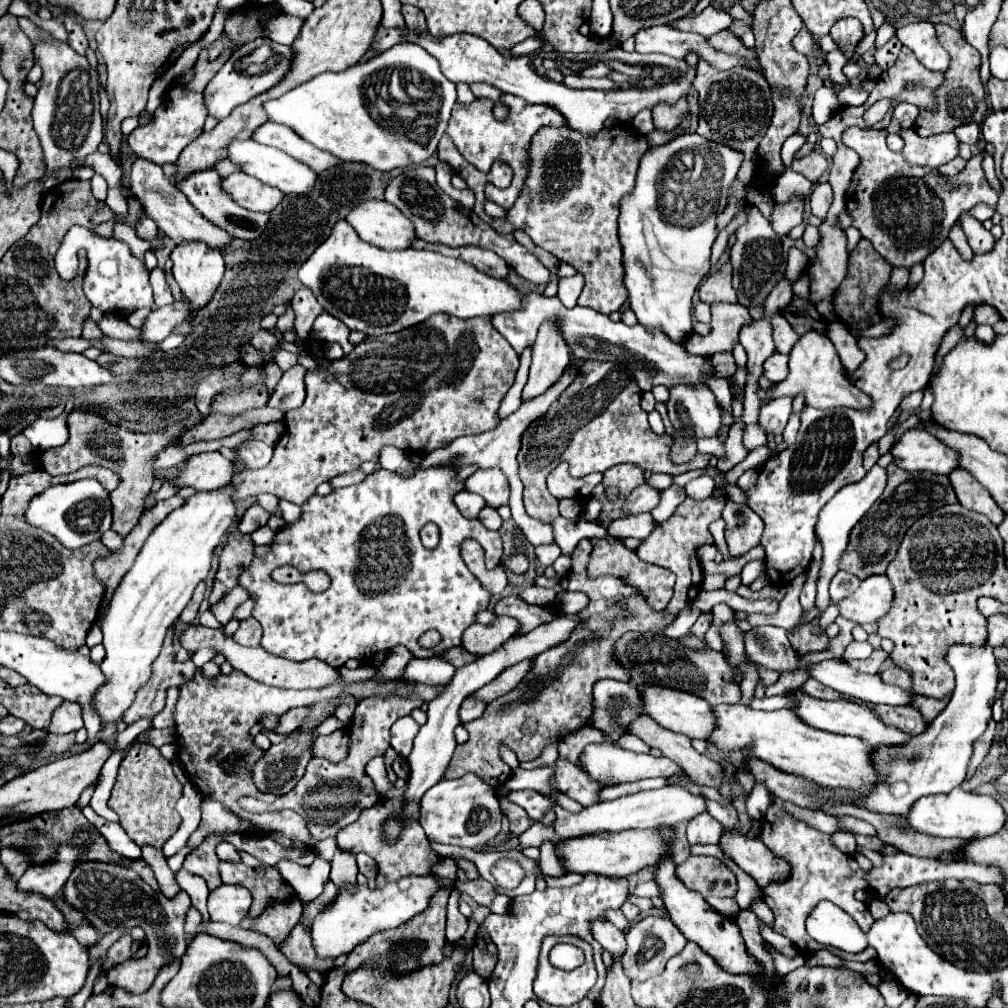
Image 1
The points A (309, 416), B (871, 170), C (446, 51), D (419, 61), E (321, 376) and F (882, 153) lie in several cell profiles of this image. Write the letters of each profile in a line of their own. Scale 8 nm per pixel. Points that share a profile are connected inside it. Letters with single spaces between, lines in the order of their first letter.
A E
B F
C
D

